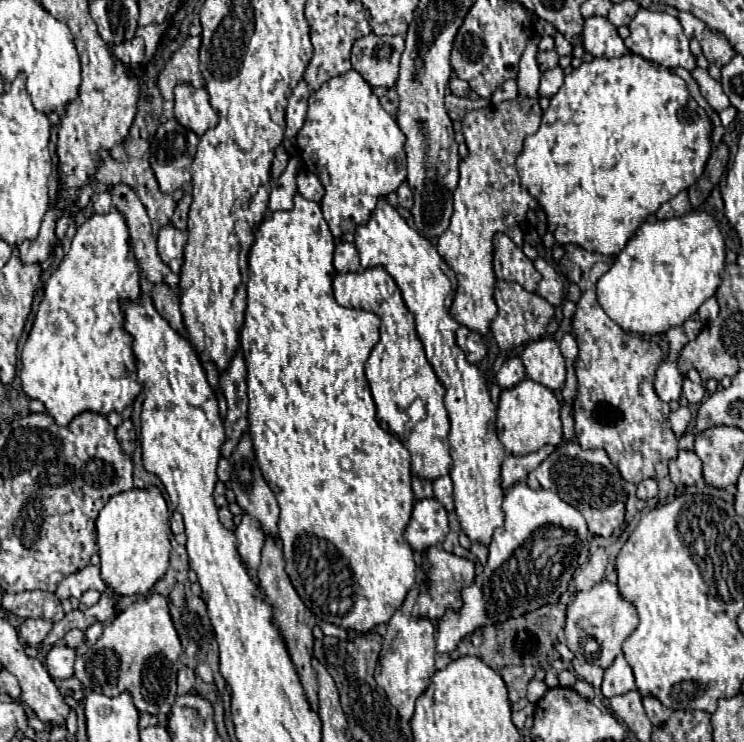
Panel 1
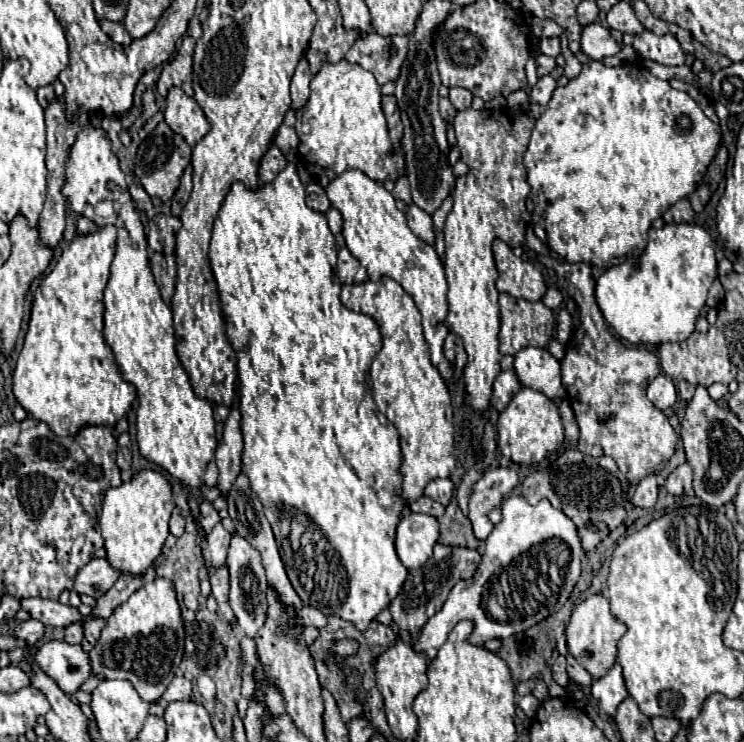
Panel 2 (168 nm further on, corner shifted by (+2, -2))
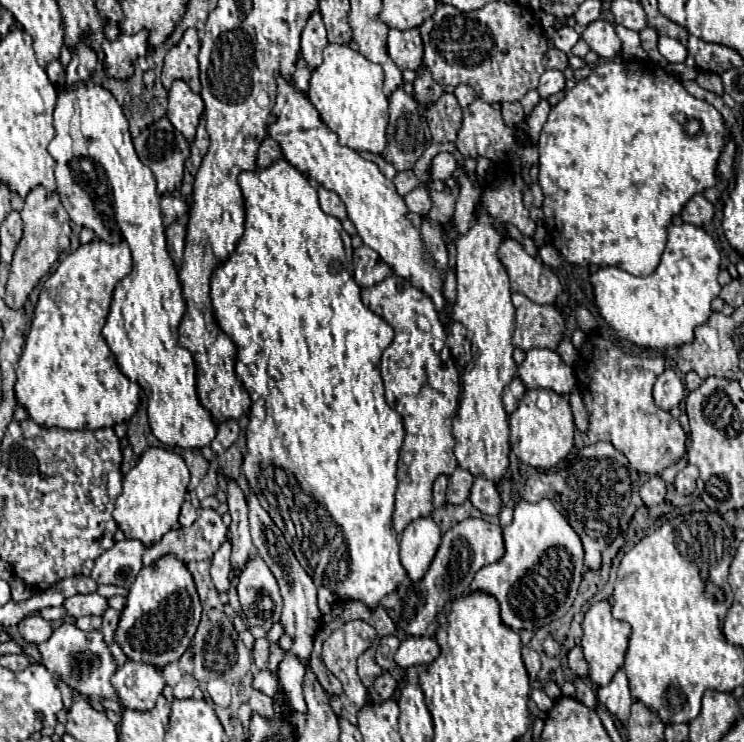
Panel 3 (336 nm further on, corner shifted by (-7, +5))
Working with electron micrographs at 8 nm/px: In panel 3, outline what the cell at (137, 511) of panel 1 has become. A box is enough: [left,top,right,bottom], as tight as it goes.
[112,447,190,547]

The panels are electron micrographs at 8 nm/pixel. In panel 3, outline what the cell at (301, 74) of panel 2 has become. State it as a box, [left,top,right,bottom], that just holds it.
[300,11,328,71]

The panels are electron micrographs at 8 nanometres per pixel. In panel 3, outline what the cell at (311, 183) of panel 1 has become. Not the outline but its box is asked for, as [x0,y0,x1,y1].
[318,185,346,221]

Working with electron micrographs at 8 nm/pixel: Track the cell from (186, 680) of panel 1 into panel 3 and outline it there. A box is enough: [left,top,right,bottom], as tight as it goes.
[174,675,198,699]

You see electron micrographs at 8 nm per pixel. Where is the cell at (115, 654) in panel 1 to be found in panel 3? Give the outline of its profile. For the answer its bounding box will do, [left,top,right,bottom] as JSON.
[116,555,202,669]

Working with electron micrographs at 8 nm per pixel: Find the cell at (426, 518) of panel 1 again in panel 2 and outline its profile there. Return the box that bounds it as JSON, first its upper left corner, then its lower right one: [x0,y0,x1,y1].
[395,512,439,570]

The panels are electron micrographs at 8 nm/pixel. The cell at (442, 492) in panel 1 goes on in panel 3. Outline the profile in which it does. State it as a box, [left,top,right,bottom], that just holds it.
[434,475,448,505]

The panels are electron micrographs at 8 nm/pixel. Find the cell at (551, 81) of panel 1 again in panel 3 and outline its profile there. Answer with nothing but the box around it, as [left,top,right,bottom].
[538,71,564,99]

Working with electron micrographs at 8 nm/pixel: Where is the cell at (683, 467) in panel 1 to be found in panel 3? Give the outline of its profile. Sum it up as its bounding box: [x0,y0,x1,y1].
[676,465,698,495]

